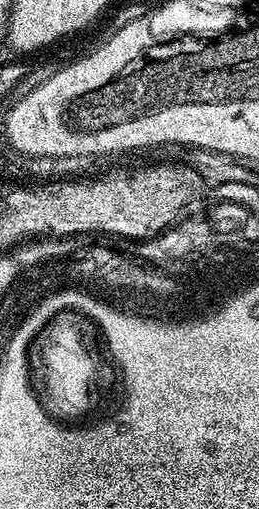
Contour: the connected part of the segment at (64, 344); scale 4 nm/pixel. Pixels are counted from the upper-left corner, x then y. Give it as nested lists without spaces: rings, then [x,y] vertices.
[[[64,306],[61,311],[54,311],[43,320],[41,338],[45,338],[45,358],[47,362],[33,368],[33,372],[25,378],[29,392],[35,394],[35,402],[39,404],[51,404],[57,412],[65,416],[67,428],[85,428],[91,420],[101,420],[105,414],[113,412],[115,406],[119,406],[127,396],[129,390],[125,390],[125,367],[121,366],[120,358],[113,351],[112,343],[108,343],[108,333],[98,317],[85,313],[85,310],[76,310]]]

